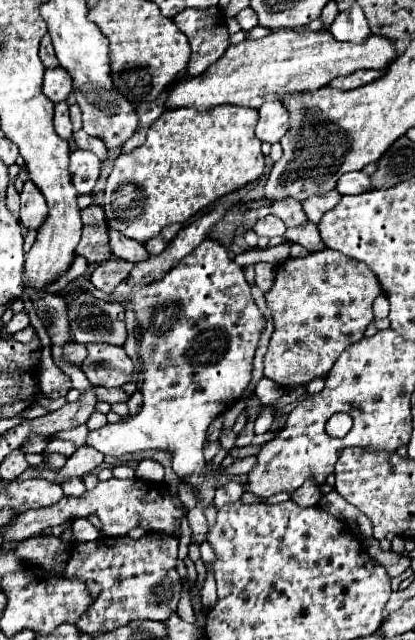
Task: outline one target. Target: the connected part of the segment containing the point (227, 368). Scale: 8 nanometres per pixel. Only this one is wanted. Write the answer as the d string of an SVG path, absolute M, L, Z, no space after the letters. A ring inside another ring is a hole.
M204 239L204 243L200 243L192 255L184 257L172 271L168 271L164 279L150 285L120 283L114 289L114 295L124 297L132 305L136 323L142 327L140 357L144 359L144 383L140 391L144 395L144 405L138 415L116 423L116 429L108 423L108 429L90 431L86 445L114 457L142 449L162 449L172 453L172 469L180 479L190 473L202 473L206 465L202 457L206 431L212 419L230 409L246 391L252 379L254 351L264 329L264 317L254 303L244 271L228 257L220 243Z

